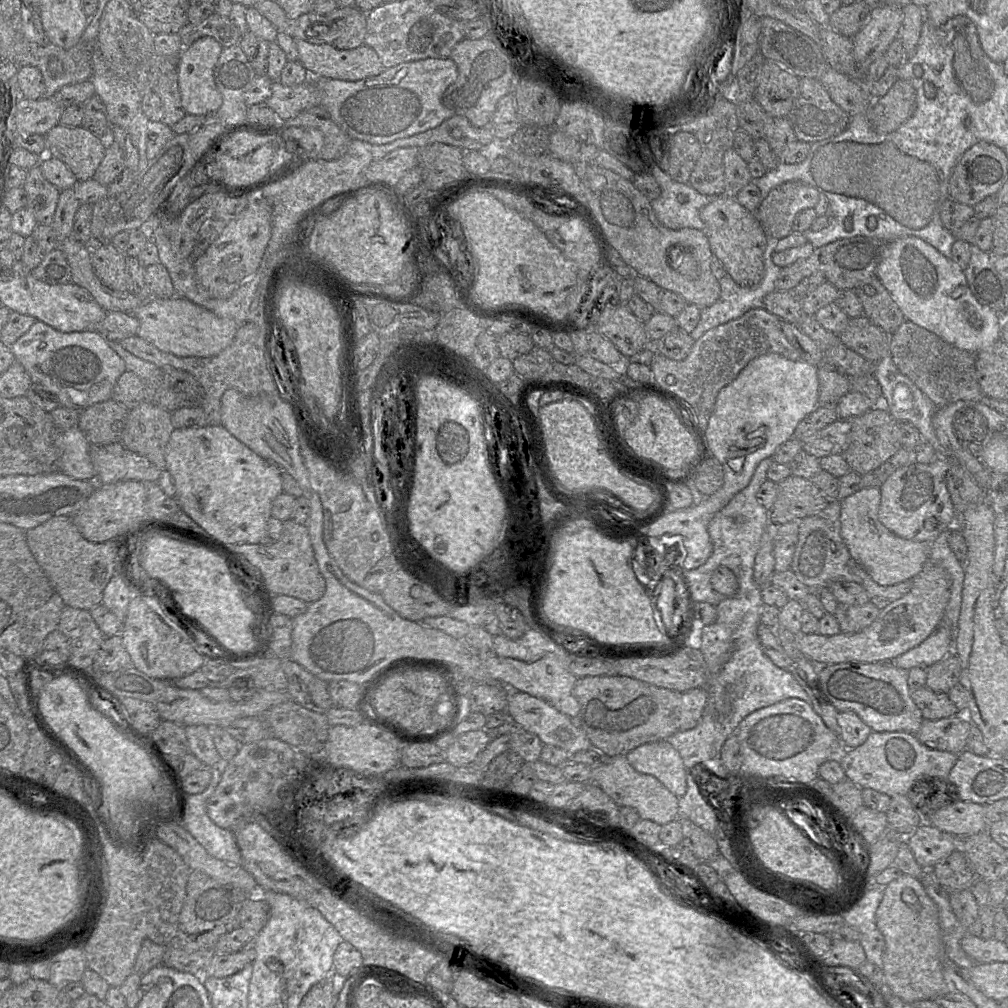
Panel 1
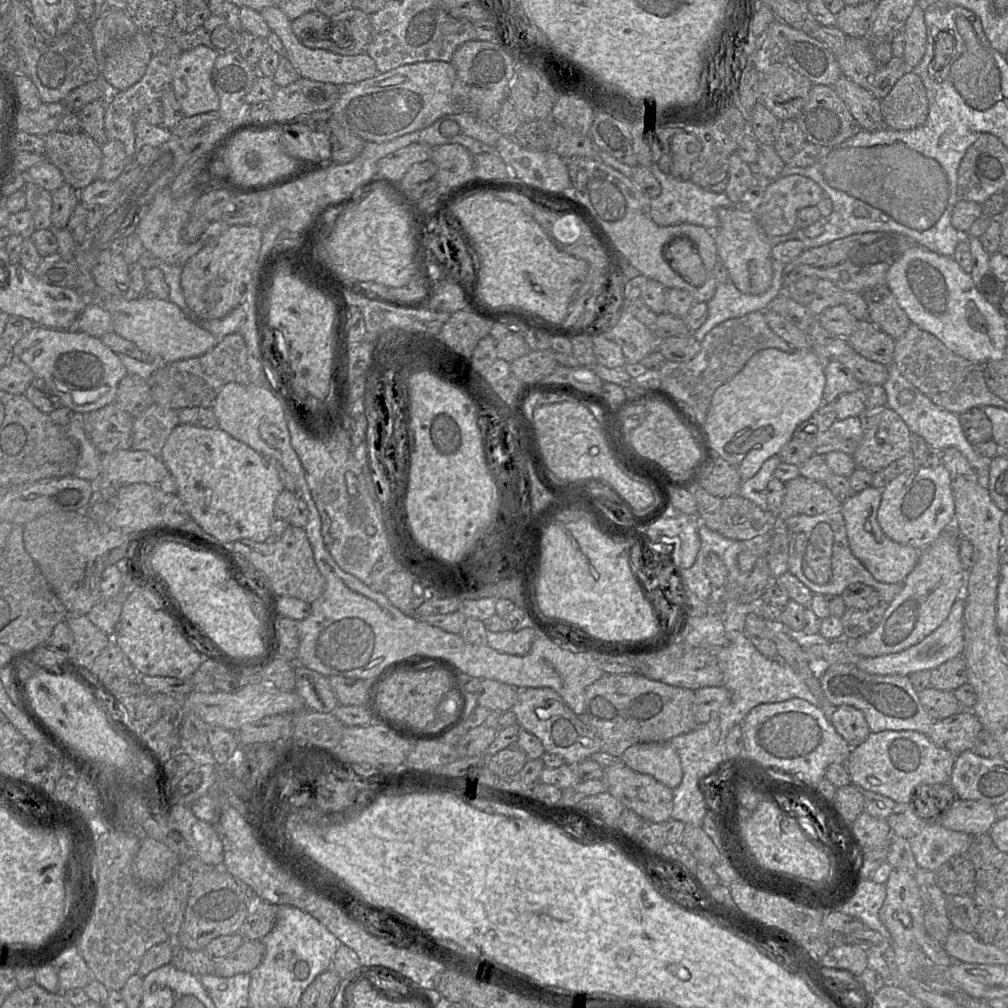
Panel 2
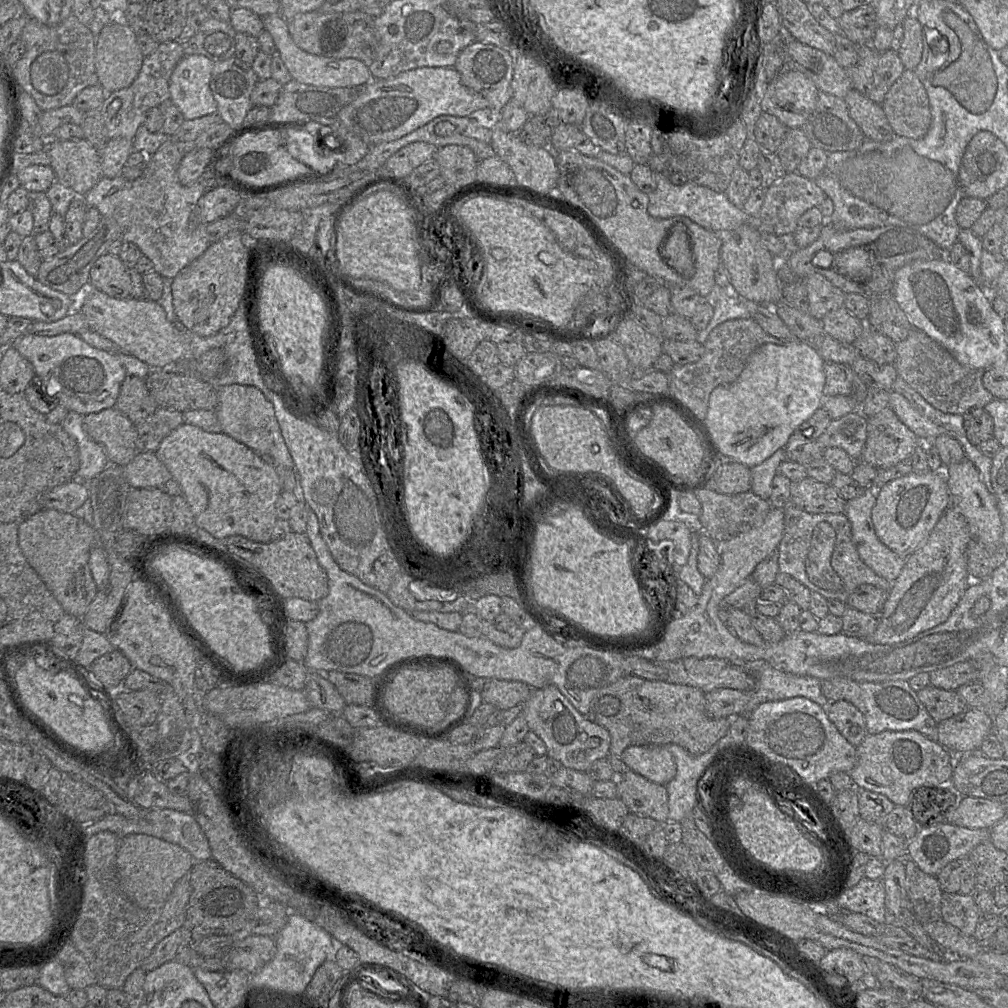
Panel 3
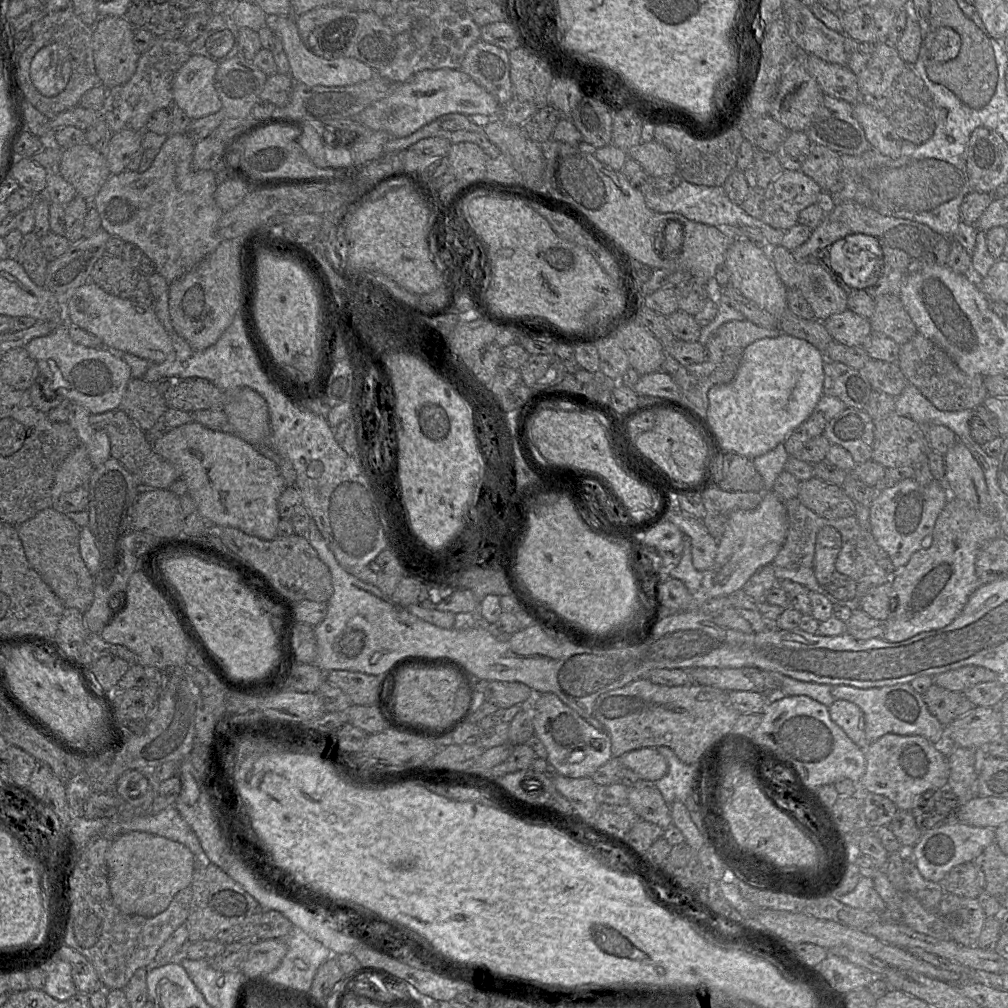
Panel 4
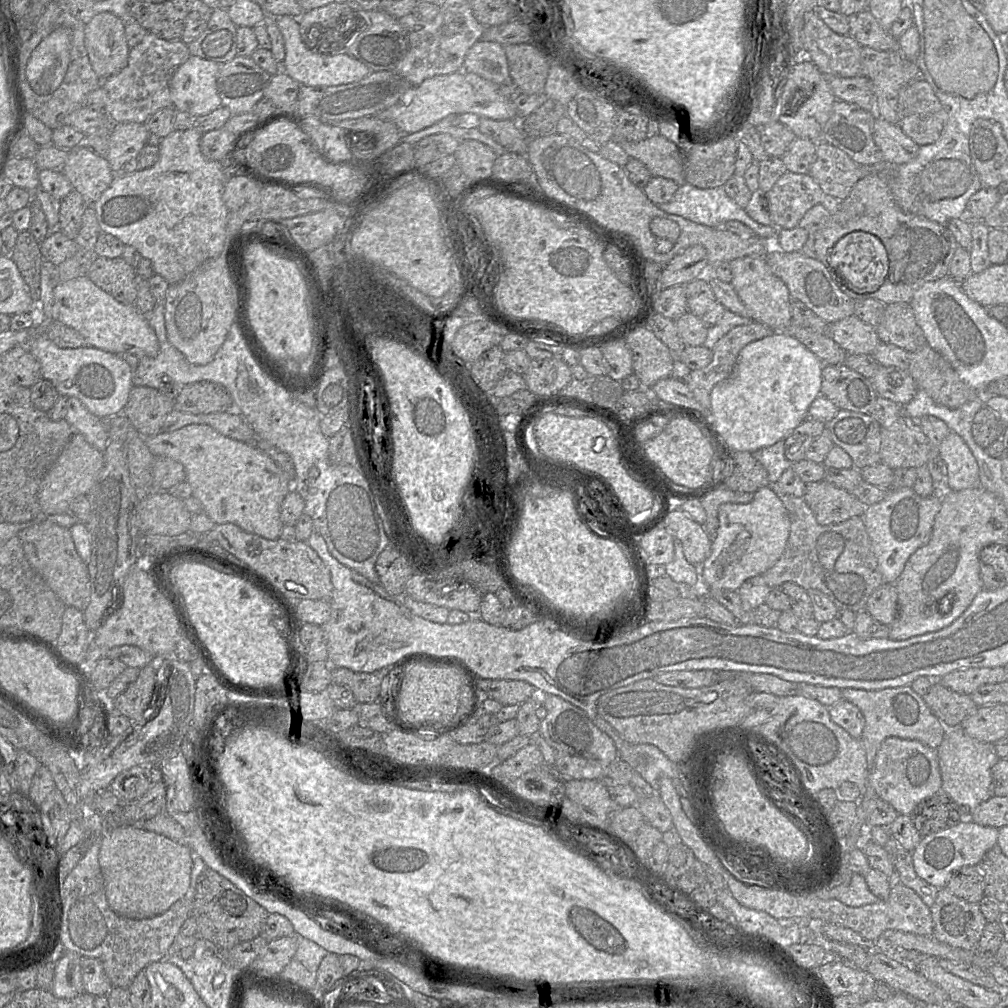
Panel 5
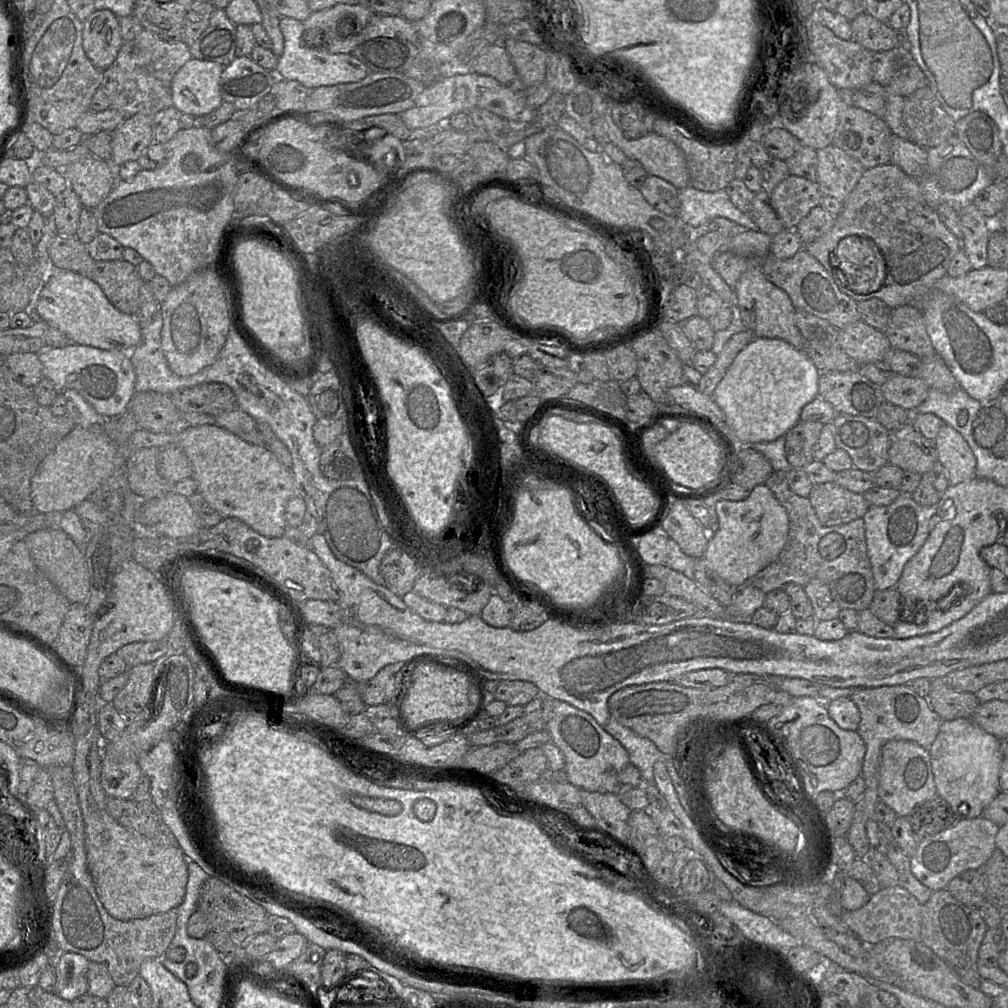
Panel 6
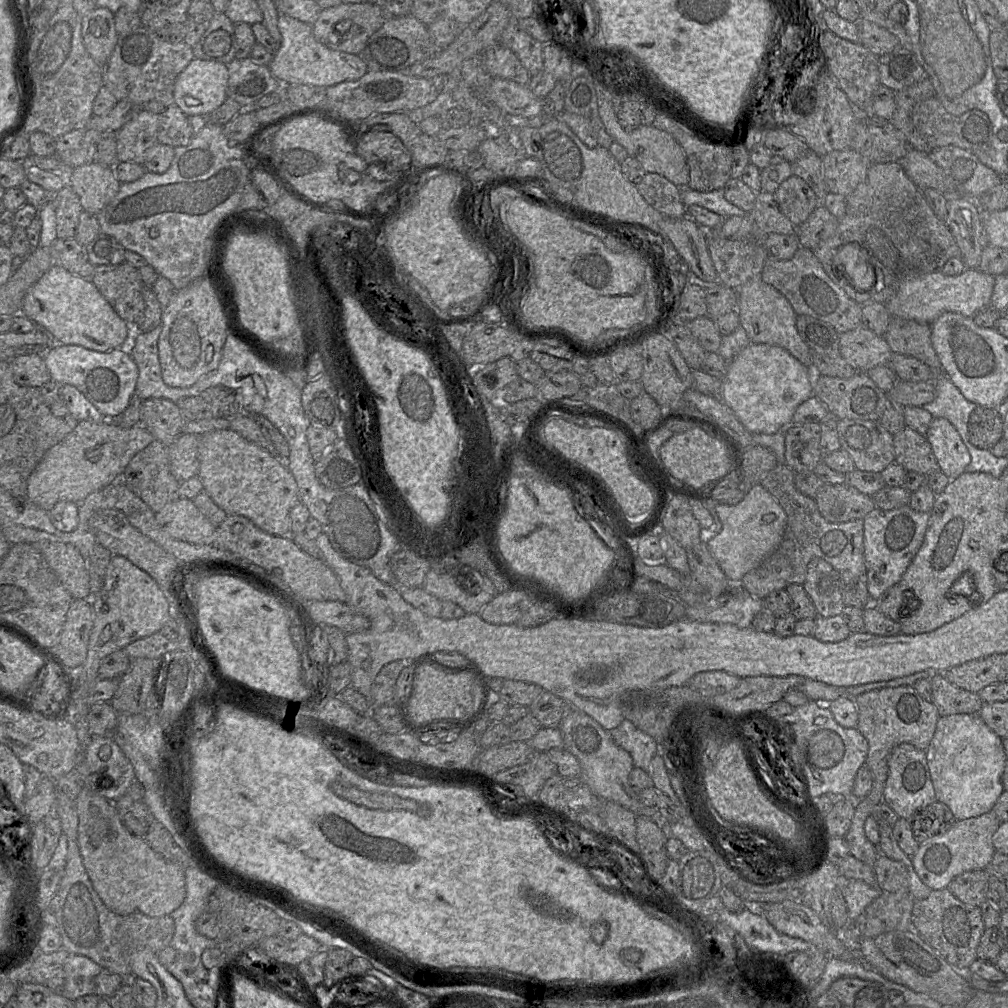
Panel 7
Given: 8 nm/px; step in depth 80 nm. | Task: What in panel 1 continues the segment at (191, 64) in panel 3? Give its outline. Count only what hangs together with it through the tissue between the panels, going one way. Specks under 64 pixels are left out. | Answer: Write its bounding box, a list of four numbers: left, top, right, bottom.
[178,36,223,116]

